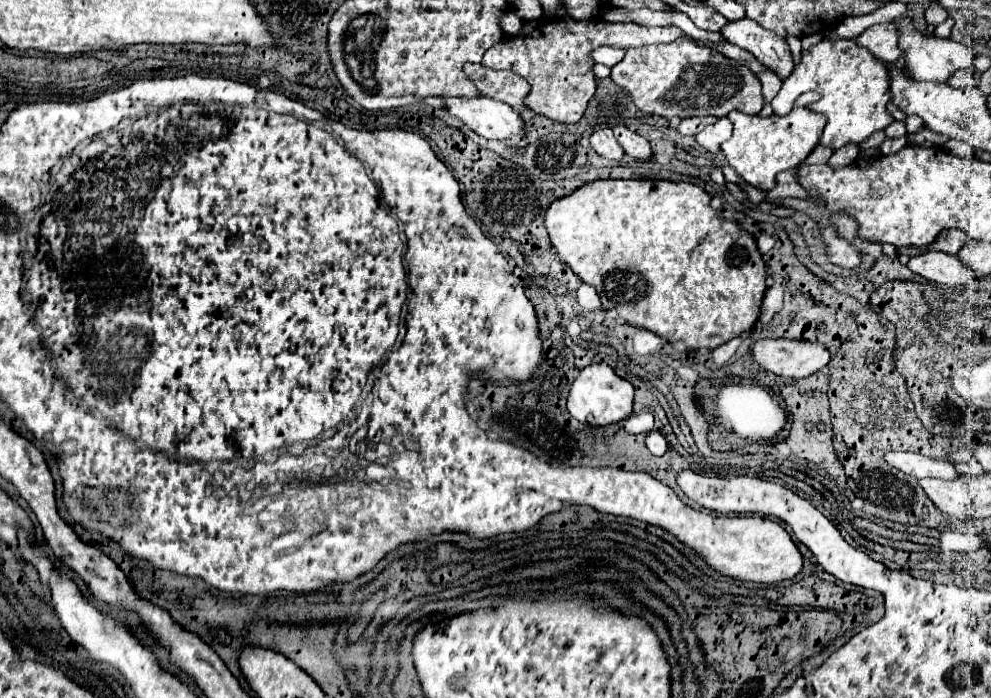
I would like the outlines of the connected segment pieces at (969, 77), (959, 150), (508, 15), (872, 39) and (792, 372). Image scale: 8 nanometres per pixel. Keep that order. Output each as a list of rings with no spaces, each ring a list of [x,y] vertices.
[[[957,71],[949,83],[951,83],[951,87],[971,87],[971,85],[975,85],[975,79],[973,79],[973,73],[969,73],[969,71]]]
[[[953,139],[945,143],[945,151],[955,155],[955,157],[973,157],[973,147],[969,147],[961,141],[953,141]]]
[[[505,11],[505,15],[501,15],[501,27],[505,35],[515,35],[523,27],[523,21],[513,11]]]
[[[881,23],[865,29],[859,37],[857,43],[867,47],[871,55],[885,63],[897,63],[903,55],[899,49],[899,31],[893,27],[893,23]]]
[[[759,339],[751,347],[751,355],[767,371],[793,379],[819,373],[831,361],[831,353],[821,343],[787,339]]]

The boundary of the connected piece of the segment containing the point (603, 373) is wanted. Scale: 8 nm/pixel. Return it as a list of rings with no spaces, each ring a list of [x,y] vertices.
[[[593,363],[581,369],[567,397],[567,411],[571,413],[571,417],[585,425],[617,423],[631,415],[631,407],[633,407],[633,385],[621,379],[607,363]]]

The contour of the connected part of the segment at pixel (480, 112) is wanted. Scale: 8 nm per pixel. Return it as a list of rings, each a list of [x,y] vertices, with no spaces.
[[[449,97],[445,99],[447,111],[461,119],[469,129],[479,133],[485,139],[511,139],[511,137],[525,137],[525,121],[513,107],[507,103],[495,101],[491,97],[477,97],[477,99],[459,99]]]

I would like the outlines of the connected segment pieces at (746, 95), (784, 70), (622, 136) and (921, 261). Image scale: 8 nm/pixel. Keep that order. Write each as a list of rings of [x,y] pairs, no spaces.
[[[679,39],[671,45],[647,45],[627,49],[625,59],[613,67],[611,79],[627,89],[635,105],[649,115],[671,117],[723,117],[729,111],[757,115],[763,107],[761,83],[747,65],[719,55],[715,49],[699,47],[693,41]]]
[[[751,19],[727,23],[721,29],[721,35],[729,43],[751,51],[759,63],[763,63],[781,79],[785,79],[793,71],[793,57],[785,39],[773,35],[771,31],[763,29],[759,23],[753,23]]]
[[[617,125],[613,127],[613,133],[617,135],[617,141],[619,145],[625,149],[625,153],[633,159],[639,159],[639,161],[645,161],[653,155],[651,151],[651,145],[647,143],[647,139],[643,139],[641,135],[629,131],[625,125]]]
[[[929,251],[923,255],[911,257],[907,267],[913,273],[925,277],[927,281],[935,281],[935,283],[941,283],[947,287],[965,285],[975,279],[975,273],[969,271],[969,267],[965,267],[957,259],[957,255],[947,255],[939,253],[939,251]]]

